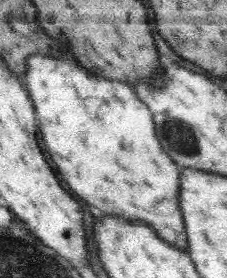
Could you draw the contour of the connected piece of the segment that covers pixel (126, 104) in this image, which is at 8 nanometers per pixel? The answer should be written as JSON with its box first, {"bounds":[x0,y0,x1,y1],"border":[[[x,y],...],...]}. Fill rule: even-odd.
{"bounds":[23,46,189,252],"border":[[[62,46],[63,52],[67,55],[61,55],[61,57],[51,57],[49,55],[33,54],[28,57],[27,71],[25,71],[25,80],[23,80],[24,86],[28,86],[29,98],[33,100],[33,106],[36,106],[37,118],[40,119],[41,132],[47,145],[48,152],[57,166],[57,170],[60,171],[61,176],[65,178],[65,182],[69,185],[69,188],[73,190],[77,196],[81,196],[85,202],[93,204],[91,208],[97,210],[97,213],[103,215],[115,215],[125,214],[125,219],[133,218],[133,220],[139,220],[149,223],[153,226],[157,234],[162,239],[171,243],[171,245],[179,247],[181,251],[187,252],[187,246],[189,245],[187,235],[185,234],[185,222],[184,215],[181,214],[180,198],[179,198],[179,172],[180,166],[173,164],[173,160],[169,159],[169,156],[161,150],[161,144],[157,140],[155,134],[154,120],[152,118],[149,107],[143,103],[136,95],[136,89],[133,85],[117,79],[107,79],[97,74],[91,74],[91,71],[87,71],[80,67],[79,63],[73,58],[73,54]]]}

